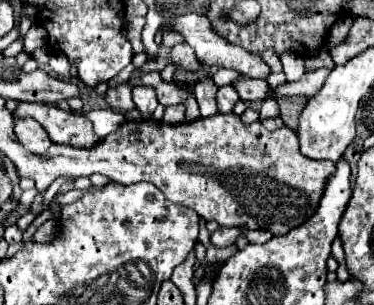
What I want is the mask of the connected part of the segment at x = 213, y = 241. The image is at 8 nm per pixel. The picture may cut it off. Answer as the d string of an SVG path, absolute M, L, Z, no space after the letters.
M220 227L214 233L210 233L210 245L214 245L214 247L230 247L232 243L236 243L238 235L240 235L238 229Z

